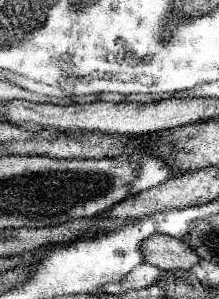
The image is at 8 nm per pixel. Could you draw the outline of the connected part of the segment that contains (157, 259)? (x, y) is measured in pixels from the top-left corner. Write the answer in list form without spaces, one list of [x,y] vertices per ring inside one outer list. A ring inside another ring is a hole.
[[[153,235],[141,243],[141,253],[145,263],[155,265],[163,271],[183,269],[189,271],[197,261],[197,253],[189,249],[189,245],[181,239],[169,235]]]

